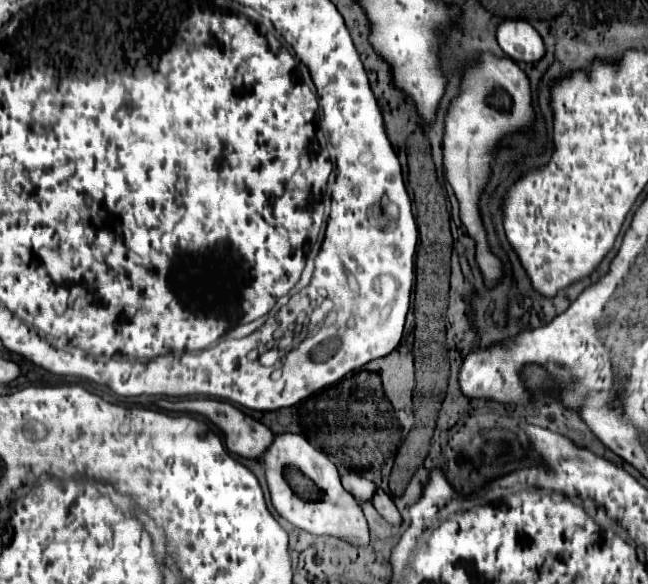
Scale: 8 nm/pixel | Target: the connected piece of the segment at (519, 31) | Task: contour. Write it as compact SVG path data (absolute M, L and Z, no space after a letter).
M503 21L495 31L499 47L515 61L539 61L545 53L543 39L525 21Z

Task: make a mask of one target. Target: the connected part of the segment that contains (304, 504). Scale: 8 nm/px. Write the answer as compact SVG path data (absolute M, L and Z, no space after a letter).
M293 433L277 435L263 453L263 463L271 503L283 519L313 535L335 535L355 545L369 543L367 521L357 499L341 485L339 471L329 457L315 449L305 437Z

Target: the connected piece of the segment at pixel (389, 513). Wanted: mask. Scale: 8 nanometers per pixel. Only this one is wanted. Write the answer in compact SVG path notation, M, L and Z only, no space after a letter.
M381 487L375 489L371 503L373 503L373 507L379 511L379 515L381 515L383 519L387 519L389 523L399 523L399 521L401 521L399 511L397 511L393 499L391 499L391 497L381 489Z

